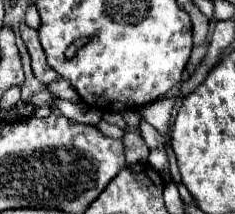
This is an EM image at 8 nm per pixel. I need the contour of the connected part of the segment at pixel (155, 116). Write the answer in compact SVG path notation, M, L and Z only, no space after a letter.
M160 99L142 109L142 117L151 124L163 137L164 145L170 144L170 120L174 99Z

